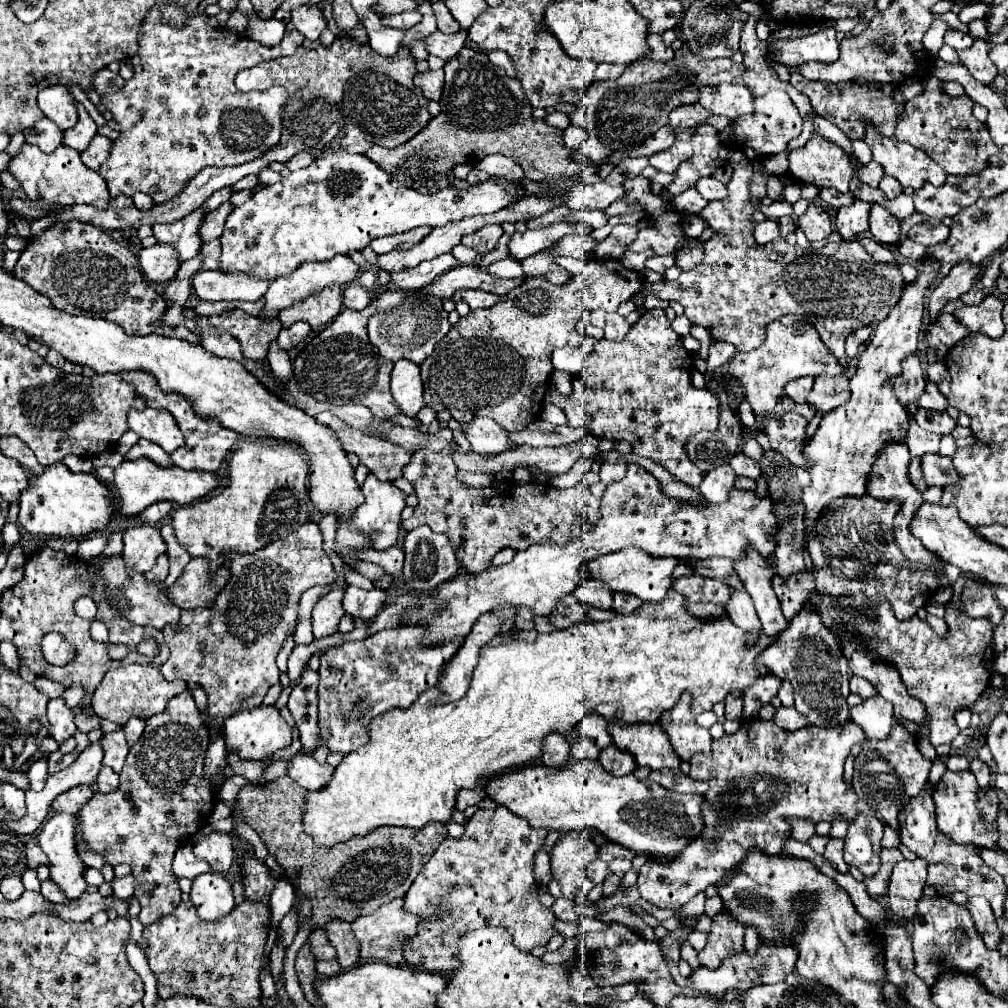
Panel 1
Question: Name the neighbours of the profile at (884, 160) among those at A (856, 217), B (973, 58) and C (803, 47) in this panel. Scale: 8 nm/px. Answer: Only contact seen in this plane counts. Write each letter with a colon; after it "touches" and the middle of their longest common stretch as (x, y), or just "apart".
A: apart
B: apart
C: apart

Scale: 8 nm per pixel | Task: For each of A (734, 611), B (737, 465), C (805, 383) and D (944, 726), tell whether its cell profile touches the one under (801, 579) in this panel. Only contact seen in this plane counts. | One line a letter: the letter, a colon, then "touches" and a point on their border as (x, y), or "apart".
A: apart
B: apart
C: apart
D: touches (808, 597)

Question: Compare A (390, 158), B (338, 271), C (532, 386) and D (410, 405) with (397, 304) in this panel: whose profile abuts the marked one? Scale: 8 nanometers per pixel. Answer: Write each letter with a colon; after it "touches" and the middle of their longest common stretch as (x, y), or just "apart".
A: apart
B: apart
C: touches (435, 346)
D: touches (409, 361)

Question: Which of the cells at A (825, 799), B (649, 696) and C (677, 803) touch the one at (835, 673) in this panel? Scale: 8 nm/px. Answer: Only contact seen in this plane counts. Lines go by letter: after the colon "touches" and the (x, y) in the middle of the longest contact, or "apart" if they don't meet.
A: touches (836, 725)
B: touches (760, 653)
C: apart

